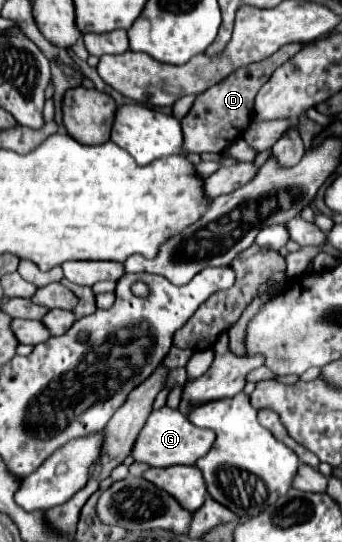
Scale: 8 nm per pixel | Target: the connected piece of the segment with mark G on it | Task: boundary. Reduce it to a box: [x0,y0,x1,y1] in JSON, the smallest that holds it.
[132,406,214,468]

